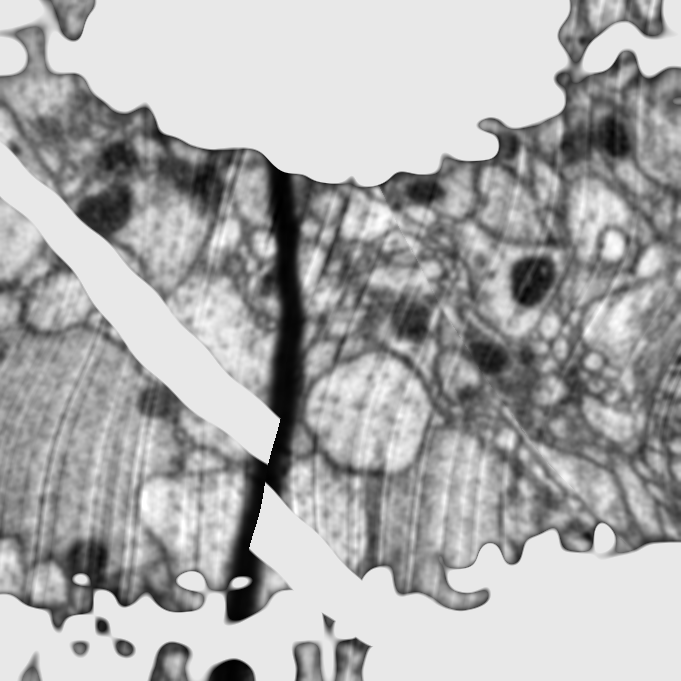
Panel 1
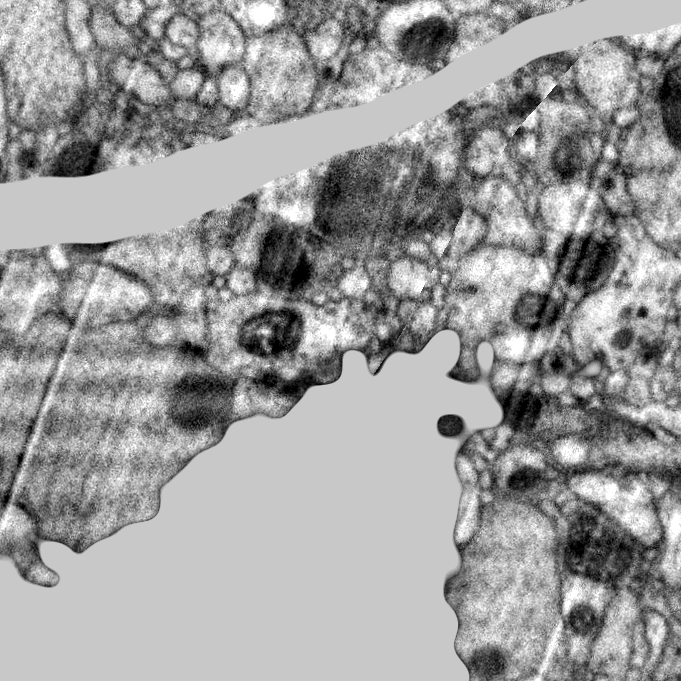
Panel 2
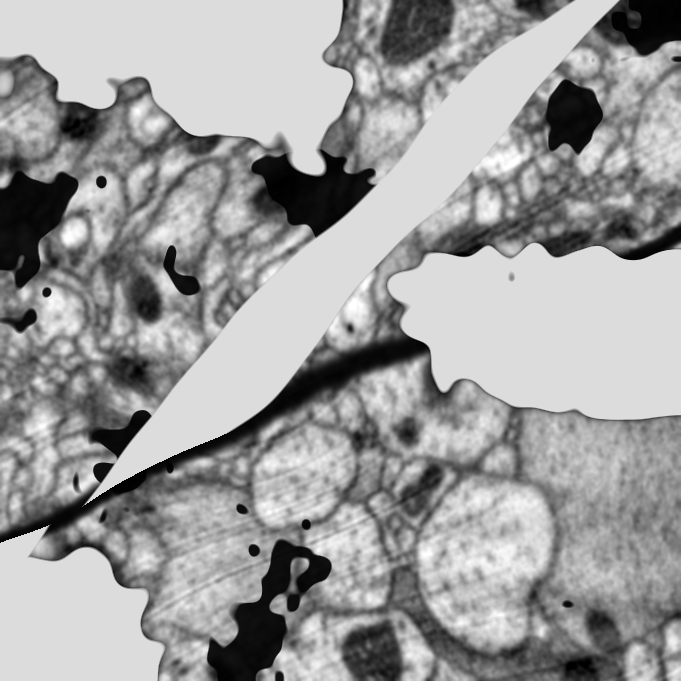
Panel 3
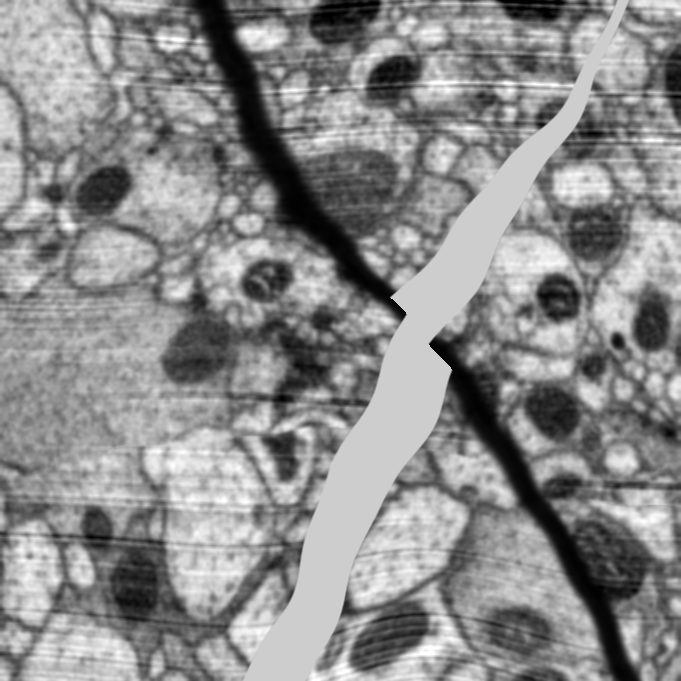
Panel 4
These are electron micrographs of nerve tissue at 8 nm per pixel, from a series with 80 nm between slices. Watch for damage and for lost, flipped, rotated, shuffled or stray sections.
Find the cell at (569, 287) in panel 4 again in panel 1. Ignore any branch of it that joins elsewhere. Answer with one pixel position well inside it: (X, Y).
(512, 279)

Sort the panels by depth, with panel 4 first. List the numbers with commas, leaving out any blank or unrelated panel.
4, 2, 1, 3

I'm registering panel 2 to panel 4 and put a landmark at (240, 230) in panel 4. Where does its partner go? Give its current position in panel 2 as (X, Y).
(235, 284)

